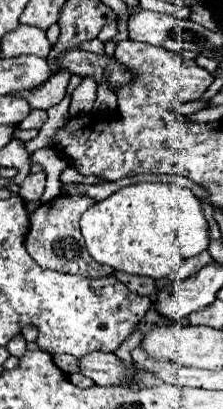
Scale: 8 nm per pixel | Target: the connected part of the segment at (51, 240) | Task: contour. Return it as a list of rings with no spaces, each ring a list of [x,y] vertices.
[[[59,195],[57,199],[43,203],[39,209],[31,215],[31,227],[27,233],[27,253],[43,267],[59,273],[73,273],[89,279],[99,279],[103,275],[109,275],[109,267],[99,265],[85,247],[85,241],[79,231],[79,219],[81,215],[93,205],[95,201],[89,195]]]

